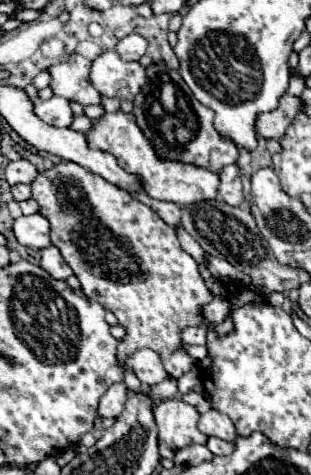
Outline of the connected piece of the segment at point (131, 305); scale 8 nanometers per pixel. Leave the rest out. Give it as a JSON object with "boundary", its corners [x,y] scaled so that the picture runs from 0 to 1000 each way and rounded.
{"boundary":[[[203,337],[125,362],[100,387],[100,404],[100,417],[125,429],[125,451],[158,463],[164,514],[196,526],[196,539],[260,594],[267,619],[286,632],[312,632],[325,644],[338,644],[338,653],[363,657],[376,678],[408,699],[376,728],[376,771],[395,779],[395,762],[421,741],[447,733],[486,733],[518,754],[531,754],[524,766],[543,792],[576,796],[582,787],[608,783],[633,758],[588,737],[569,737],[588,720],[582,691],[640,682],[666,686],[640,653],[646,640],[678,636],[685,623],[640,577],[640,556],[576,518],[563,484],[543,480],[505,446],[434,421],[415,404],[338,383],[325,371],[260,349],[241,349],[235,341]]]}

